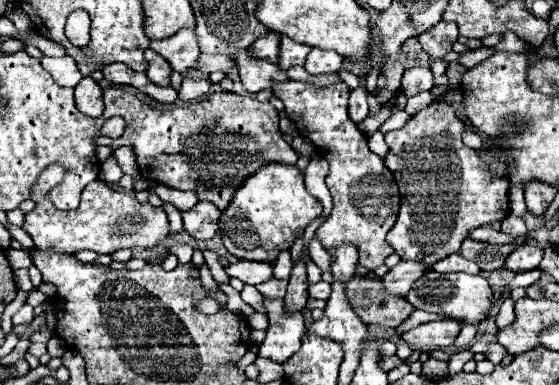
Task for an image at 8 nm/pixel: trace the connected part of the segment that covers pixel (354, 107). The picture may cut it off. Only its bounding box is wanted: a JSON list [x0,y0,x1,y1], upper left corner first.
[348,78,368,124]

